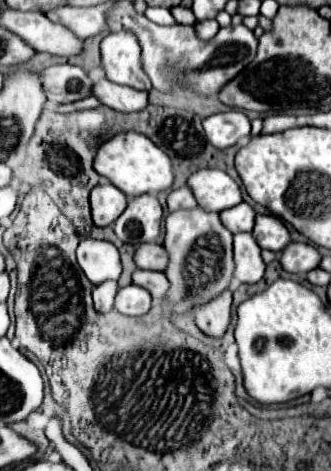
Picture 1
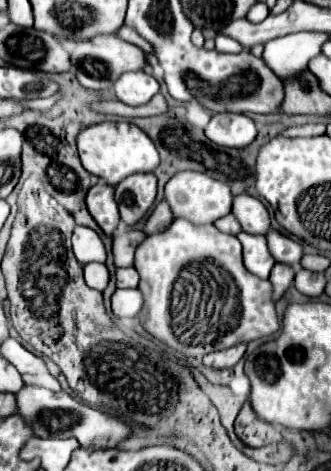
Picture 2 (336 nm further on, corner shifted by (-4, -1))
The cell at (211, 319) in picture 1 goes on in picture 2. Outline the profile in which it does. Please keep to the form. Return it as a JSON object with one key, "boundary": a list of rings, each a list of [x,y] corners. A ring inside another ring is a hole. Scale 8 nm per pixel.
{"boundary":[[[236,344],[236,348],[212,352],[210,356],[204,356],[204,366],[214,368],[214,370],[232,368],[234,364],[238,364],[238,360],[244,356],[244,352],[246,352],[246,344]]]}

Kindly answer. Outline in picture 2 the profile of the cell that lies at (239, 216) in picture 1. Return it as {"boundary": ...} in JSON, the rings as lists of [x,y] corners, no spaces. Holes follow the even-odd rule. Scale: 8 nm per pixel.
{"boundary":[[[228,214],[228,216],[220,218],[220,220],[216,220],[214,226],[216,226],[220,232],[226,232],[226,234],[238,234],[238,232],[242,230],[240,224],[238,224],[238,220],[236,220],[232,214]]]}

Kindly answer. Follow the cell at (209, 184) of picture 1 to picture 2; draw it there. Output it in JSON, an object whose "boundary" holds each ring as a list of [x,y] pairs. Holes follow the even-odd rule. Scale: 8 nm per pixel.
{"boundary":[[[178,172],[178,174],[174,174],[164,188],[164,200],[170,204],[170,210],[176,218],[186,218],[192,224],[214,222],[214,220],[230,214],[230,210],[232,210],[230,186],[206,176],[202,172]]]}

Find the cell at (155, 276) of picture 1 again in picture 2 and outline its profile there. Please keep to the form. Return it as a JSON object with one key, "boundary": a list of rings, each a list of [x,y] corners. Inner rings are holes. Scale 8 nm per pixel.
{"boundary":[[[116,268],[116,288],[136,288],[138,280],[136,268]]]}

